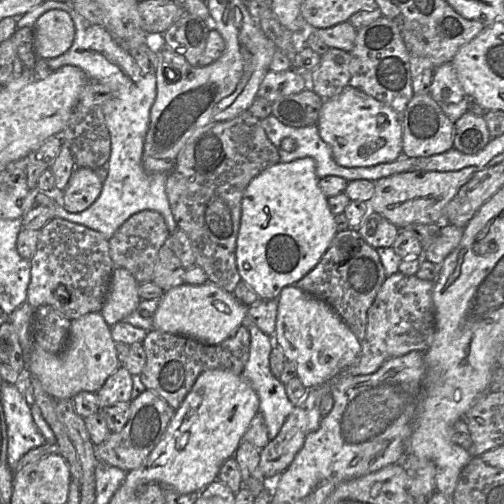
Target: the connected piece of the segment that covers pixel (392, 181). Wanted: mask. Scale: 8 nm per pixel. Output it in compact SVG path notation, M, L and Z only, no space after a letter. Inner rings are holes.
M469 166L457 171L415 170L380 178L374 182L375 191L367 201L368 206L400 229L414 223L439 224L443 227L448 225L443 220L444 208L481 168Z

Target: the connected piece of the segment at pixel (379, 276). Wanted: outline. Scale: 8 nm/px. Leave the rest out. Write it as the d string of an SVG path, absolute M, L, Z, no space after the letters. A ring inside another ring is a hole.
M356 229L338 231L319 263L295 285L331 305L354 335L362 341L366 335L368 309L387 275L375 248Z

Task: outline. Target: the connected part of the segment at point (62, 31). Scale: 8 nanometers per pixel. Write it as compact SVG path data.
M52 9L42 14L33 26L34 49L38 58L55 58L71 47L75 27L69 14Z

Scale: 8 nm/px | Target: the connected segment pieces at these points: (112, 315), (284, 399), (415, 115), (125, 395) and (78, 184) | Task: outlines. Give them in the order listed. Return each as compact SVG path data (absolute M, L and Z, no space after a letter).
M117 267L113 269L105 302L100 311L109 326L122 321L137 309L141 301L138 285L128 270Z
M245 316L242 324L246 326L250 332L250 349L249 358L242 372L242 376L249 382L256 391L259 398L259 412L263 415L268 428L269 440L276 437L294 408L294 404L288 399L285 384L275 377L270 370L270 353L275 343L271 336L262 332L255 322L248 316Z
M414 94L402 114L402 147L408 157L428 157L453 147L454 122L430 94Z
M120 365L96 392L100 409L118 402L131 402L132 375Z
M76 166L63 191L63 206L72 213L87 209L101 193L103 182L95 170Z

